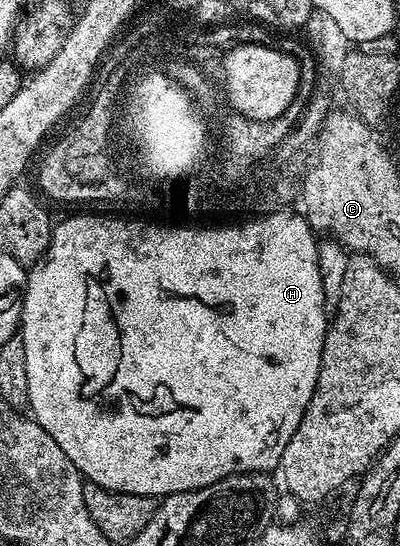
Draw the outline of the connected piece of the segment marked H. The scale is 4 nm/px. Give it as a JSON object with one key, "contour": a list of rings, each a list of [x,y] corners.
{"contour":[[[278,208],[273,213],[262,213],[260,216],[250,217],[250,222],[245,222],[242,226],[209,224],[207,232],[189,229],[153,230],[153,226],[125,226],[125,222],[113,222],[113,226],[101,226],[101,222],[91,222],[88,225],[64,226],[61,224],[56,227],[58,241],[55,243],[55,249],[28,271],[25,302],[21,305],[19,333],[23,340],[23,348],[27,352],[28,409],[32,412],[36,422],[49,433],[51,440],[55,440],[55,444],[59,444],[59,448],[63,448],[67,460],[71,460],[71,464],[75,464],[78,472],[88,481],[94,482],[96,486],[124,494],[148,494],[150,496],[175,494],[184,496],[188,490],[204,491],[206,487],[212,486],[215,482],[221,482],[224,478],[230,478],[232,474],[273,472],[280,467],[283,448],[287,448],[291,436],[295,436],[295,428],[299,428],[299,420],[303,420],[311,396],[317,390],[317,377],[321,367],[321,353],[323,352],[327,329],[327,314],[325,318],[327,307],[323,284],[321,283],[320,264],[317,262],[318,243],[315,239],[313,240],[315,238],[314,231],[305,221],[304,213],[298,212],[296,214],[294,210],[293,208]]]}

